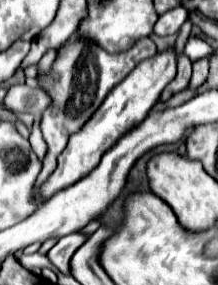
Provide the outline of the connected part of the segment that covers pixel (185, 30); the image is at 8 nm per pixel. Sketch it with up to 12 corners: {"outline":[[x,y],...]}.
{"outline":[[189,18],[182,25],[175,51],[177,55],[183,53],[185,44],[190,36],[192,23]]}

